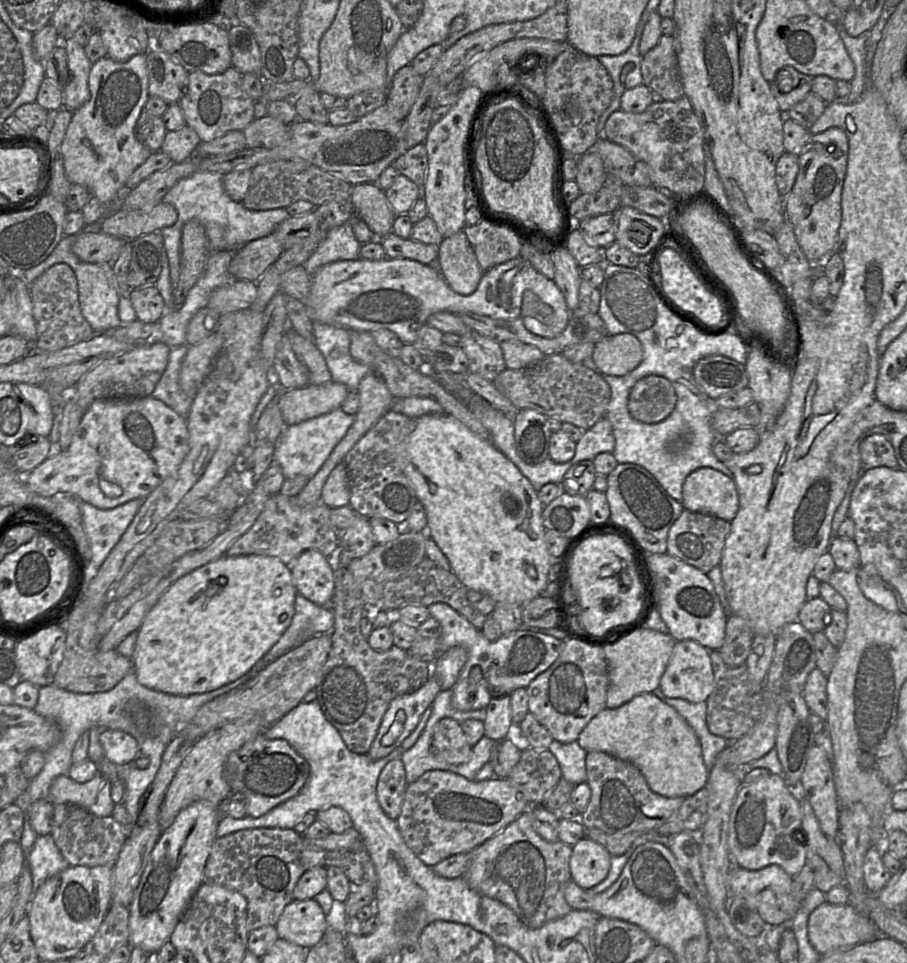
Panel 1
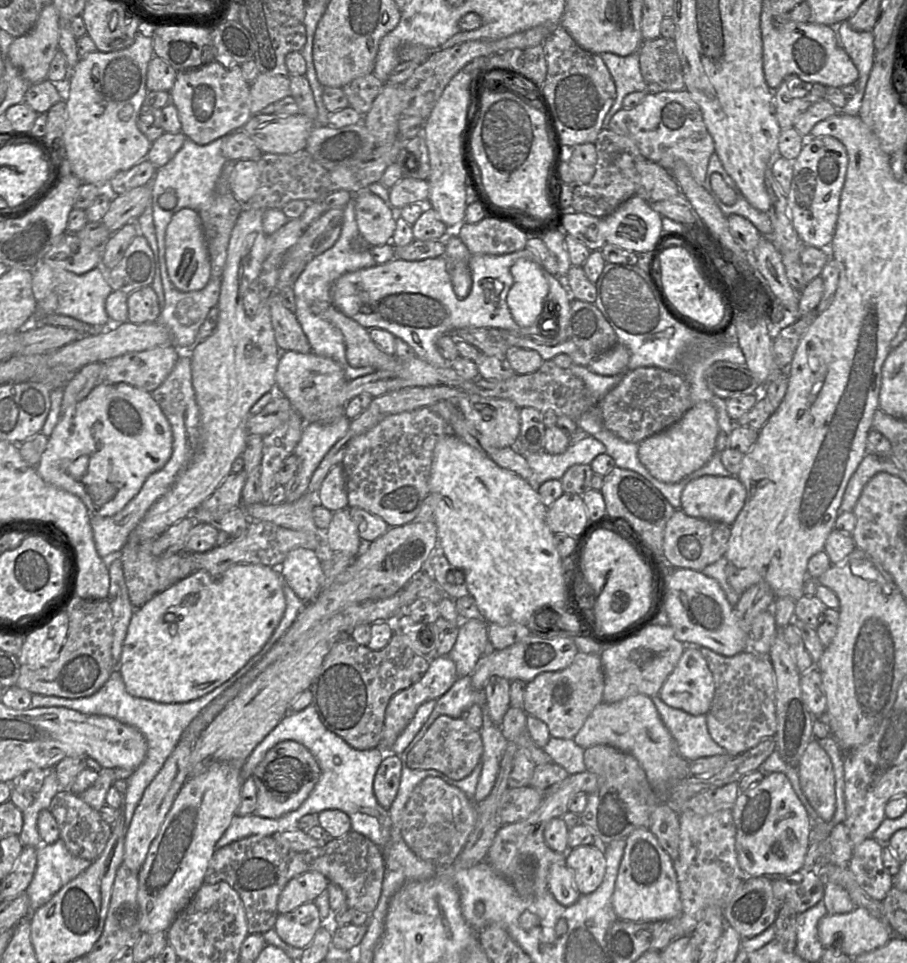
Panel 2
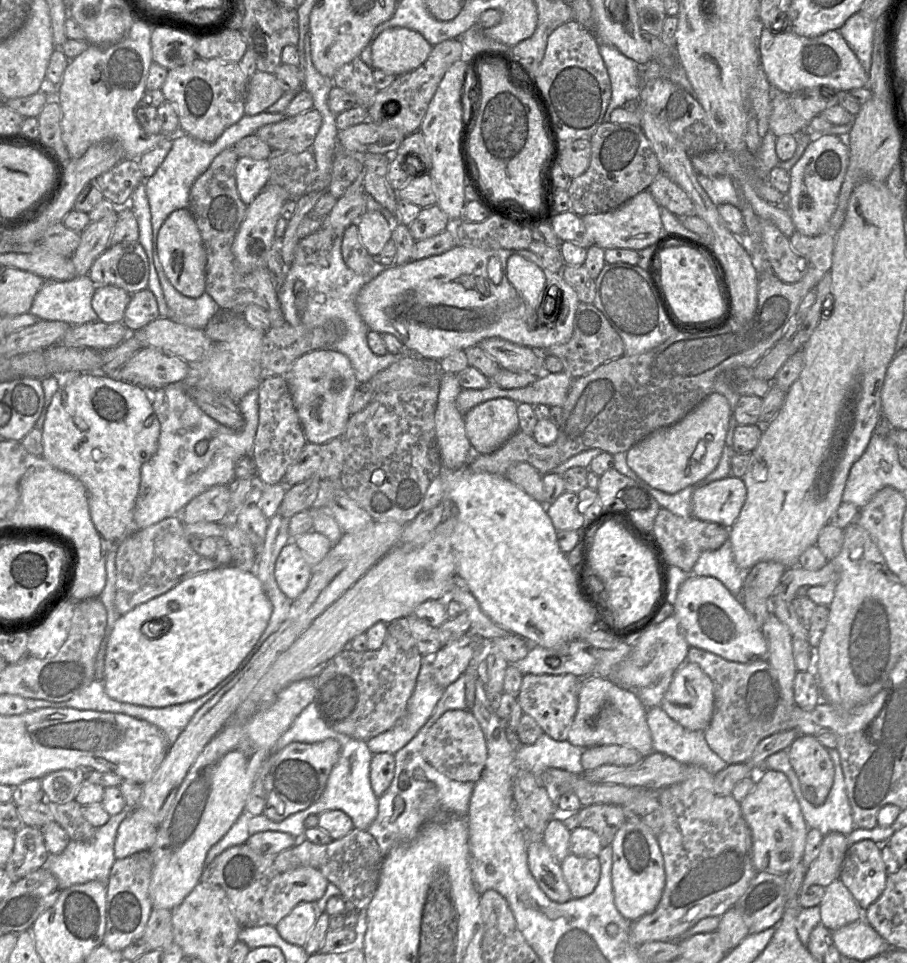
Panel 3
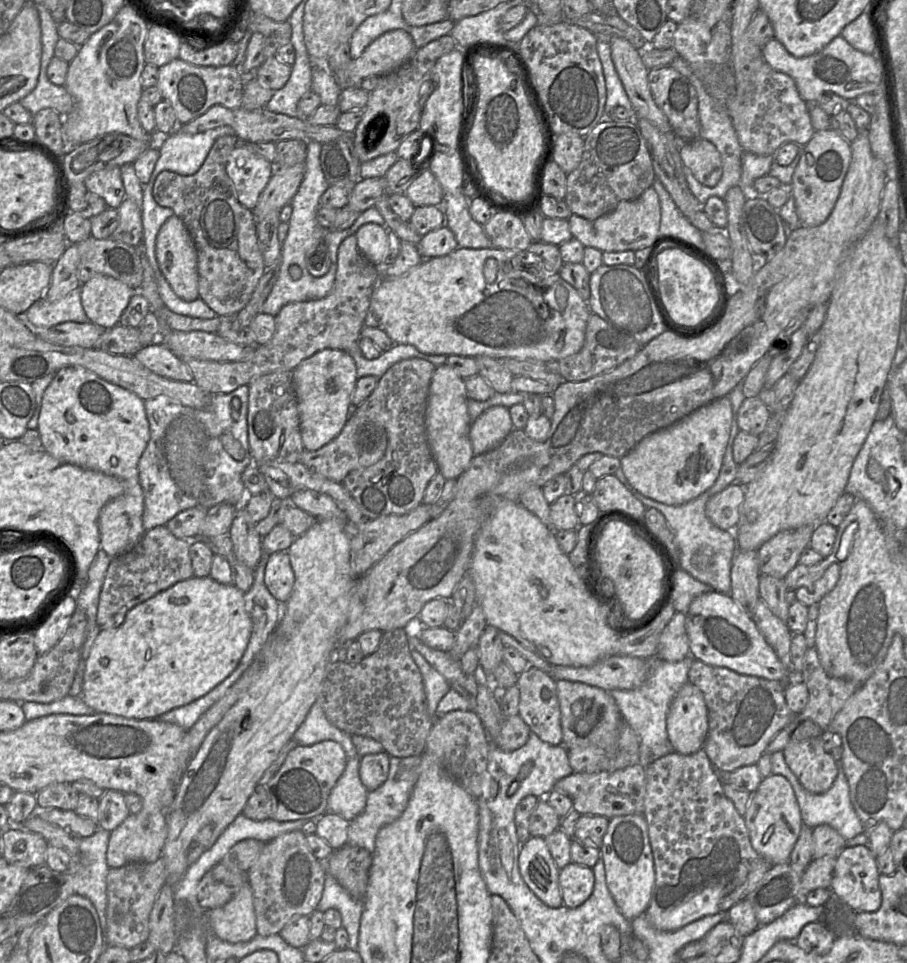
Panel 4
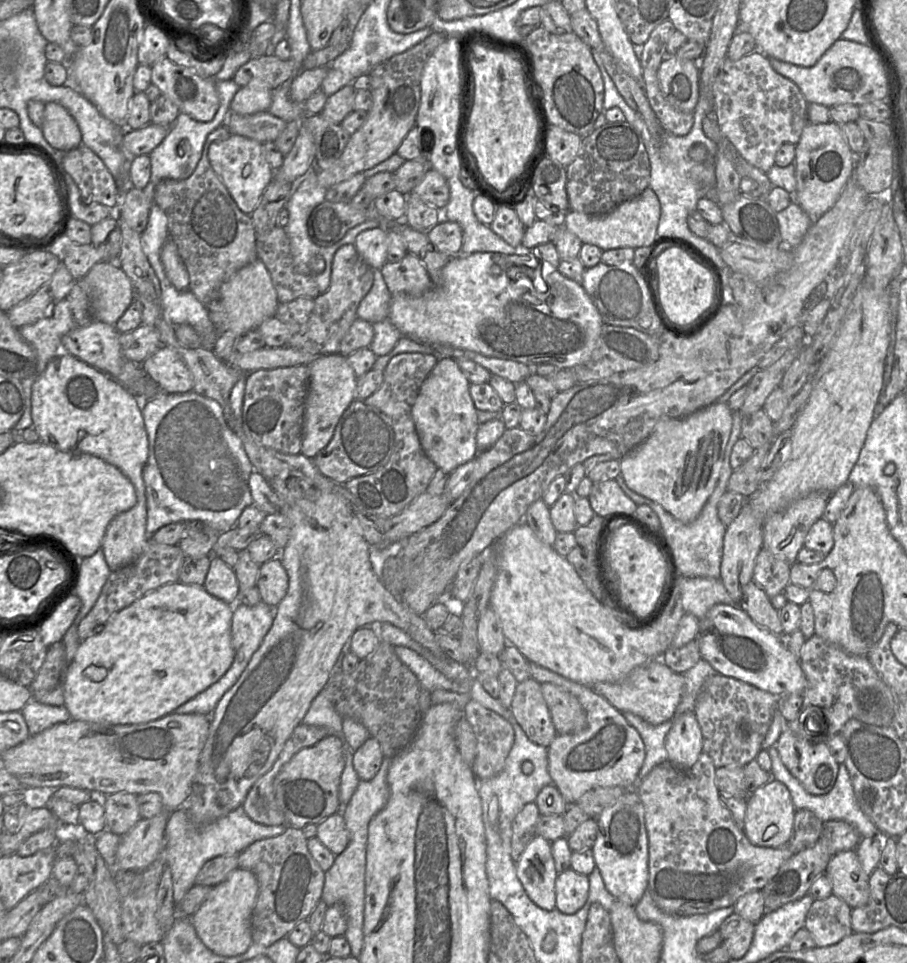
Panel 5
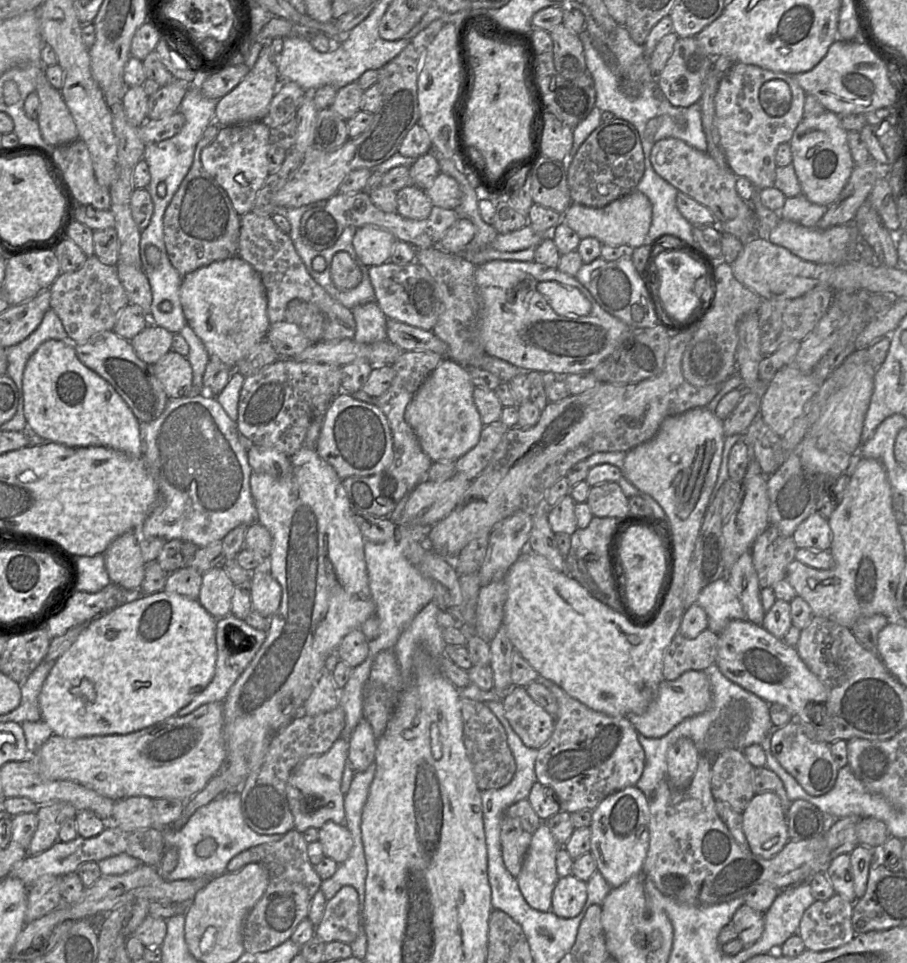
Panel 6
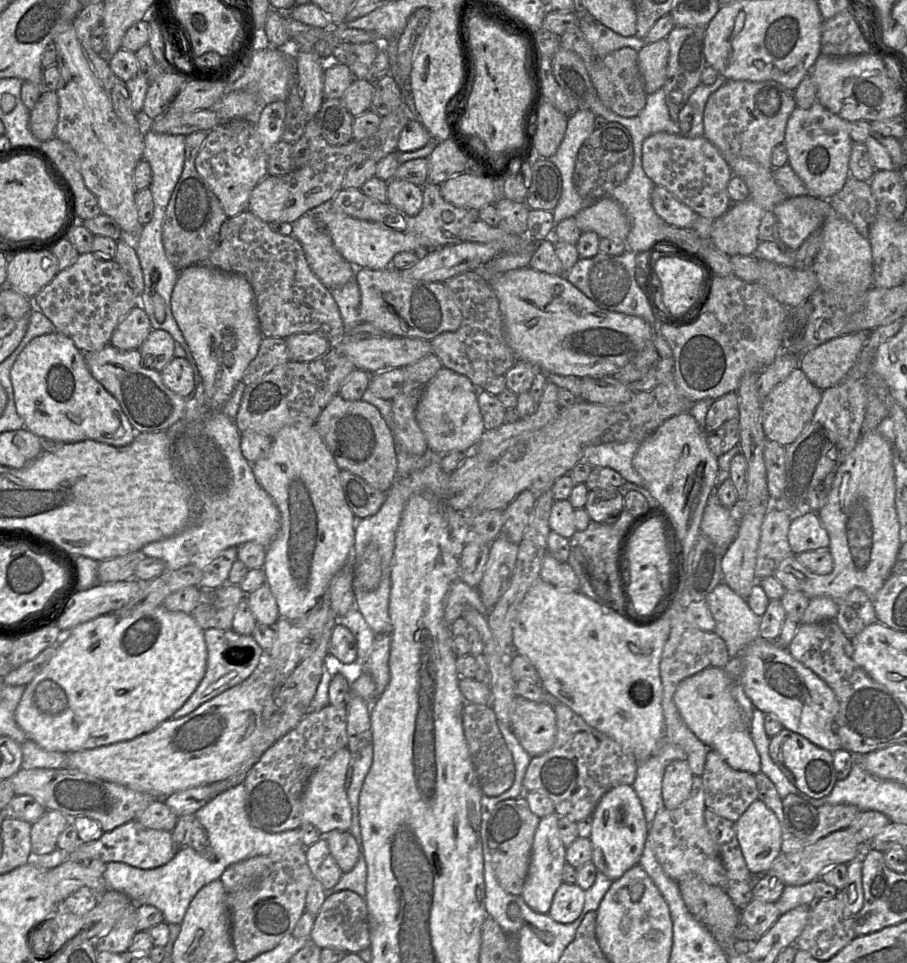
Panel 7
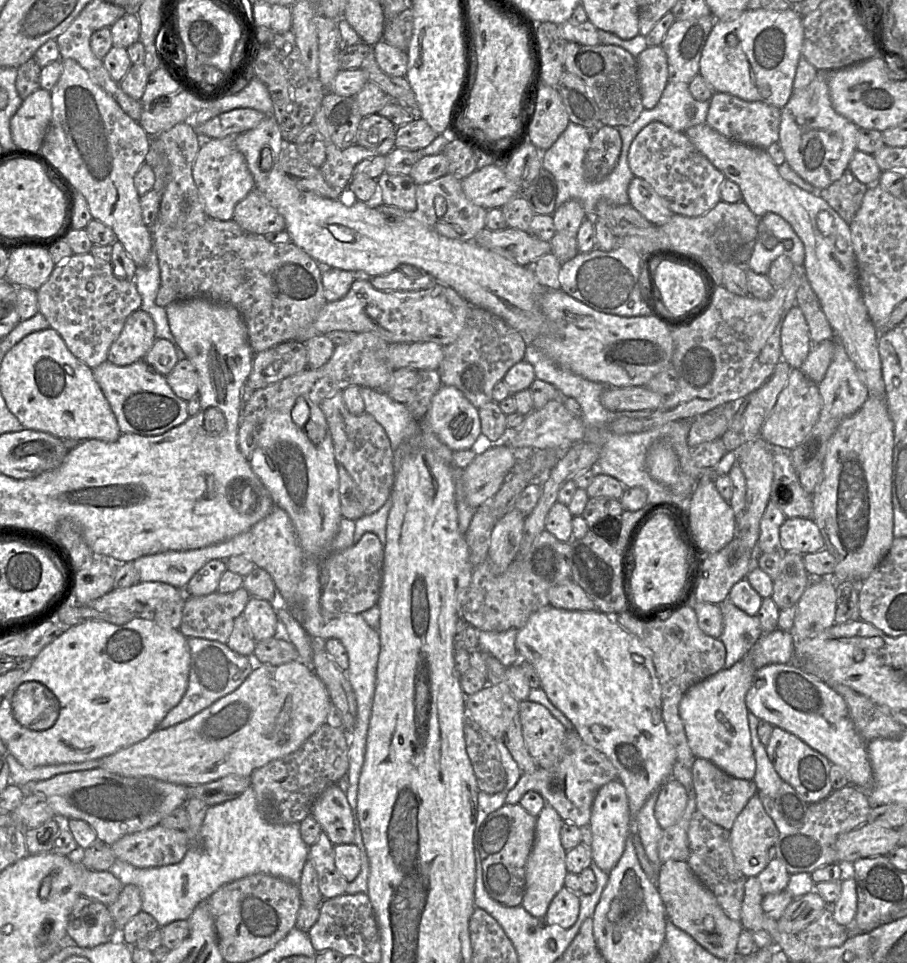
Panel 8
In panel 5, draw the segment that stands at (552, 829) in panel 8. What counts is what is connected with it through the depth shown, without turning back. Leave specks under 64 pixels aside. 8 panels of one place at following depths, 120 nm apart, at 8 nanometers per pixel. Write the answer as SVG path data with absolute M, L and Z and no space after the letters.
M536 834L516 863L516 873L527 895L538 907L556 909L556 878L552 843Z

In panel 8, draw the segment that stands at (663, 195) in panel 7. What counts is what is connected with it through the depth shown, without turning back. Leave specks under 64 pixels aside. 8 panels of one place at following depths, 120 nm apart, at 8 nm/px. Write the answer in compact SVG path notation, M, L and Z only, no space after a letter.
M634 177L628 187L629 204L653 225L665 224L673 215L653 187Z

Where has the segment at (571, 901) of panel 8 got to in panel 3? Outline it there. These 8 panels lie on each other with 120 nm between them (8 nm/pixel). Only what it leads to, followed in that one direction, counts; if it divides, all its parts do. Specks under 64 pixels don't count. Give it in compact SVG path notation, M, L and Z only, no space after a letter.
M569 853L561 863L561 868L572 898L575 899L590 895L600 879L598 857L587 858Z

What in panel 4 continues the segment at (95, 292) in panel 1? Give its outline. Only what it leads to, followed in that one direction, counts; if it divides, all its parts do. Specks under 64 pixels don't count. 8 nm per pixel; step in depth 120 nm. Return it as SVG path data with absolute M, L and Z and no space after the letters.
M81 284L58 301L49 302L41 297L24 314L25 323L32 328L49 328L64 322L89 321L81 303Z

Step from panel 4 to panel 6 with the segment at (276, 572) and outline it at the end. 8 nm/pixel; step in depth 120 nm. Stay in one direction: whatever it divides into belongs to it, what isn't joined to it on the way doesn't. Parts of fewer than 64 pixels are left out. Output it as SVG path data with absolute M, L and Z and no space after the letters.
M269 557L264 559L252 572L251 579L251 600L253 610L265 618L272 617L278 610L282 588L278 581L269 571Z

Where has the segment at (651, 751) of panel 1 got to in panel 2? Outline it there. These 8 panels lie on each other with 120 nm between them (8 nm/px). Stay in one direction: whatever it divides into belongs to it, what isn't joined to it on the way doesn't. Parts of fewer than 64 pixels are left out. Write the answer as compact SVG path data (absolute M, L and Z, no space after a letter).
M634 694L615 703L601 702L573 740L584 749L603 744L631 754L639 761L648 782L659 795L667 794L671 782L690 776L688 761L676 752L675 742L651 697L644 694Z

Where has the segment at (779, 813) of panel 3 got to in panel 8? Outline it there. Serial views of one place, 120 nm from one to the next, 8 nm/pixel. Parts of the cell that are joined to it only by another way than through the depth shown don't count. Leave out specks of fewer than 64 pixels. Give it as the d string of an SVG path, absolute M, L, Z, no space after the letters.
M757 794L749 799L735 819L729 833L736 865L747 878L757 877L765 869L770 858L773 857L773 847L778 838L778 830L773 820L764 810Z

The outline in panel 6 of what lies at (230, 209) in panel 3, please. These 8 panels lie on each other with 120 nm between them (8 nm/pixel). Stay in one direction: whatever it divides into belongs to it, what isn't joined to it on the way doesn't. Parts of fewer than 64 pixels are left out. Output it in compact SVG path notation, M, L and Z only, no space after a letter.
M209 125L195 147L192 165L168 204L163 217L169 260L184 277L203 266L237 255L240 218L225 189L204 169L201 152L217 136L221 125Z

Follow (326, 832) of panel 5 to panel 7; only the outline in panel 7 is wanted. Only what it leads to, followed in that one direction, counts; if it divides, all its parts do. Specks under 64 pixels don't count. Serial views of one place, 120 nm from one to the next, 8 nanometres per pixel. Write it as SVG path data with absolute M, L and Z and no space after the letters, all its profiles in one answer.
M334 830L322 836L325 837L330 854L341 872L350 872L358 861L359 849L349 830Z

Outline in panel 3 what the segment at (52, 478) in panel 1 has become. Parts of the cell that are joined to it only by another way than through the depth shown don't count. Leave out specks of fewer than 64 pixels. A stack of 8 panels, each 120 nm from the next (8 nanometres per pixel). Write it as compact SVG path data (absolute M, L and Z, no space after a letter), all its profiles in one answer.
M65 373L64 375L65 377L59 379L59 388L48 406L41 431L43 446L42 457L54 468L74 476L83 483L87 491L90 516L97 531L103 541L107 543L119 543L138 531L134 521L134 507L141 482L141 467L154 456L158 449L160 423L147 397L146 390L142 387L106 376L93 376L86 373Z

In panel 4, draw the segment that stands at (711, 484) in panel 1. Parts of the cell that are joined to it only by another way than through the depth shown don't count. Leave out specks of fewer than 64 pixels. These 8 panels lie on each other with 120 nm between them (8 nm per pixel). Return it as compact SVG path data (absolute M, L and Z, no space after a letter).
M736 481L709 498L705 514L720 529L733 531L739 521L744 498L745 486Z

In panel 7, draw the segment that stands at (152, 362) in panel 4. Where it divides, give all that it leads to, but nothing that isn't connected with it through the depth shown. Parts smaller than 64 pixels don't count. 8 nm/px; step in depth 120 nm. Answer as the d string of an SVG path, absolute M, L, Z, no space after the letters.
M174 357L160 376L163 384L181 398L190 398L195 391L194 371L185 358Z

